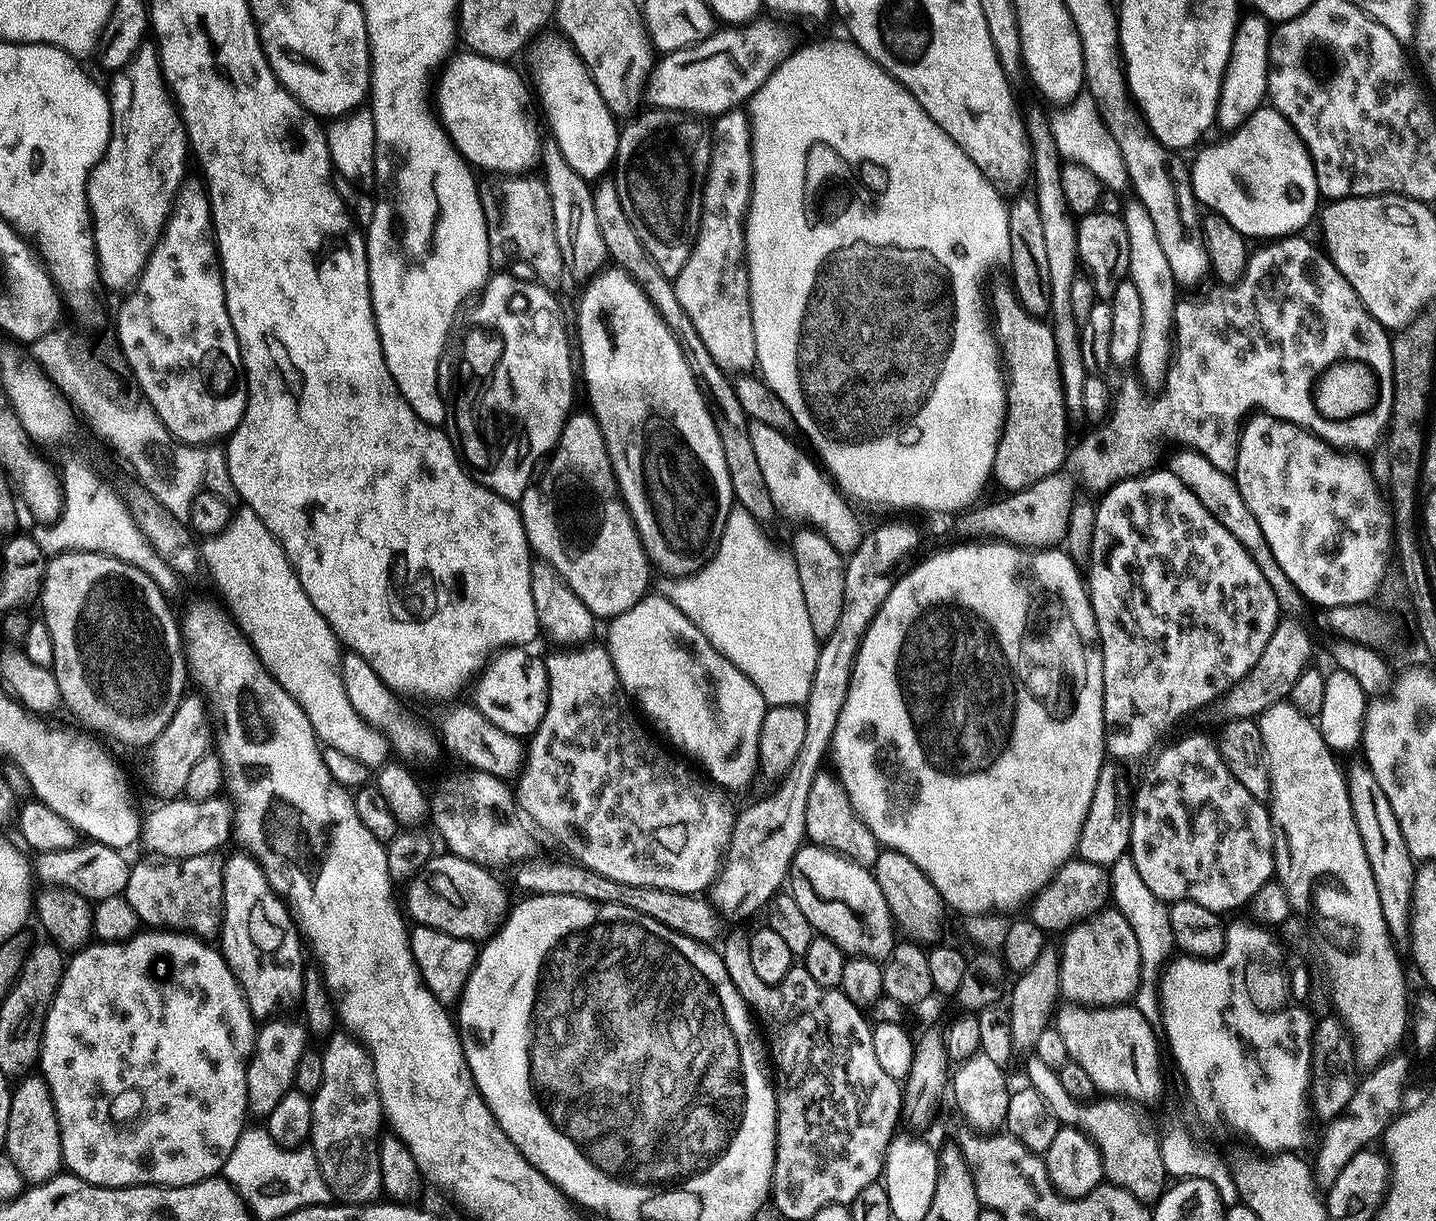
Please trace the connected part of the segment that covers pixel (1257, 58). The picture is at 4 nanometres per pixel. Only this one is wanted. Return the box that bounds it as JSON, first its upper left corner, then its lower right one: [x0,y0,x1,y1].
[1216,14,1270,130]

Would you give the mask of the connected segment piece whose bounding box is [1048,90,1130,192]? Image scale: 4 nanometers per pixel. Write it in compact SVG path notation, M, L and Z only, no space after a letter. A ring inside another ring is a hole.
M1085 90L1069 105L1063 105L1054 111L1056 112L1052 118L1049 117L1048 123L1060 156L1065 161L1076 163L1091 172L1103 189L1112 192L1122 192L1125 188L1127 190L1130 181L1125 168L1123 145L1105 126L1092 93Z

